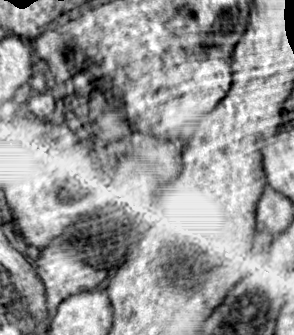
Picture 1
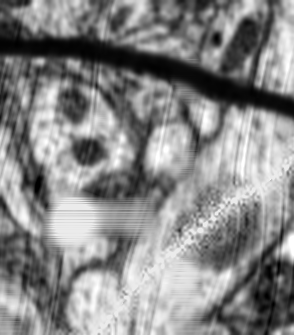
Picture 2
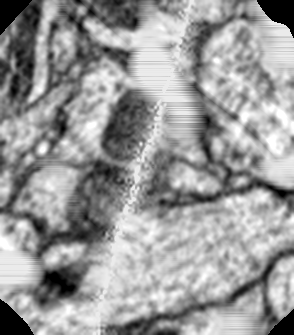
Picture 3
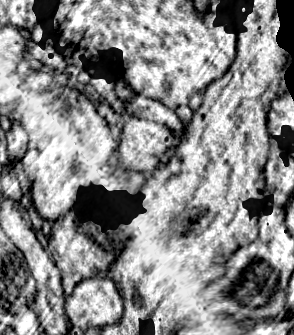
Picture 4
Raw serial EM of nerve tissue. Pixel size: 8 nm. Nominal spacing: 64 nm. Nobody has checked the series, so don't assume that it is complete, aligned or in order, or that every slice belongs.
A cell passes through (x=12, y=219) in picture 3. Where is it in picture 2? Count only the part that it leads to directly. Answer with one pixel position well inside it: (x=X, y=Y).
(x=93, y=306)

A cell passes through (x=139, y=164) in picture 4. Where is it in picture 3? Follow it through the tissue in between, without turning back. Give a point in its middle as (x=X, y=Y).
(x=182, y=177)

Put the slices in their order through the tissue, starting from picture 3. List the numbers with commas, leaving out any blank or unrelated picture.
3, 4, 1, 2

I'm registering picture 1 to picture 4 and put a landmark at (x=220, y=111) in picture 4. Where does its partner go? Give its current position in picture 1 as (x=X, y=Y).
(x=210, y=142)

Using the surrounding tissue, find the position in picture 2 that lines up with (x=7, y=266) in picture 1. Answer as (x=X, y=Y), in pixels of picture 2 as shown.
(x=26, y=230)

